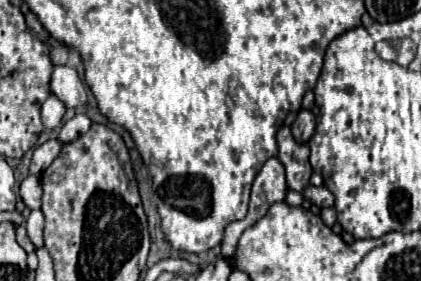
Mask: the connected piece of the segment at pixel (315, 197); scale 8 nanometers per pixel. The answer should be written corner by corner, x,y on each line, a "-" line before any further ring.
308,186
308,188
304,188
302,196
308,198
308,200
310,200
312,204
316,204
318,208
326,208
326,206
332,206
332,204
334,204
334,194
332,194
326,186
320,186
320,188

